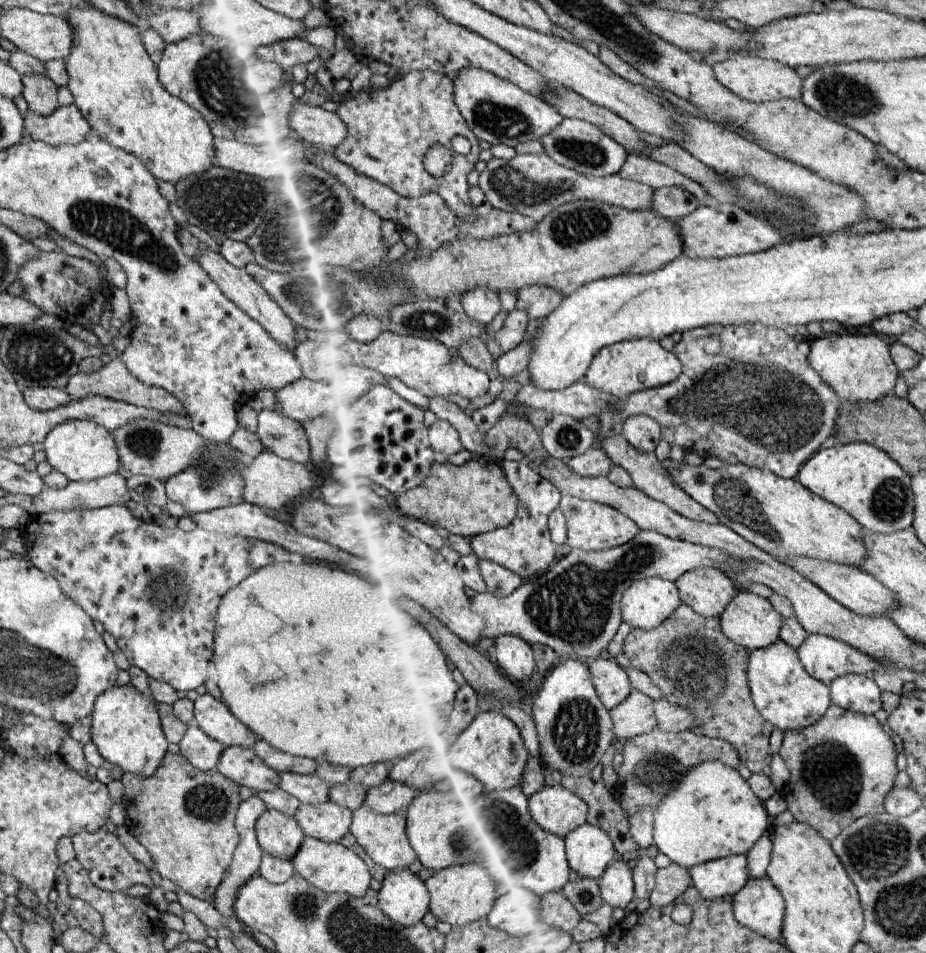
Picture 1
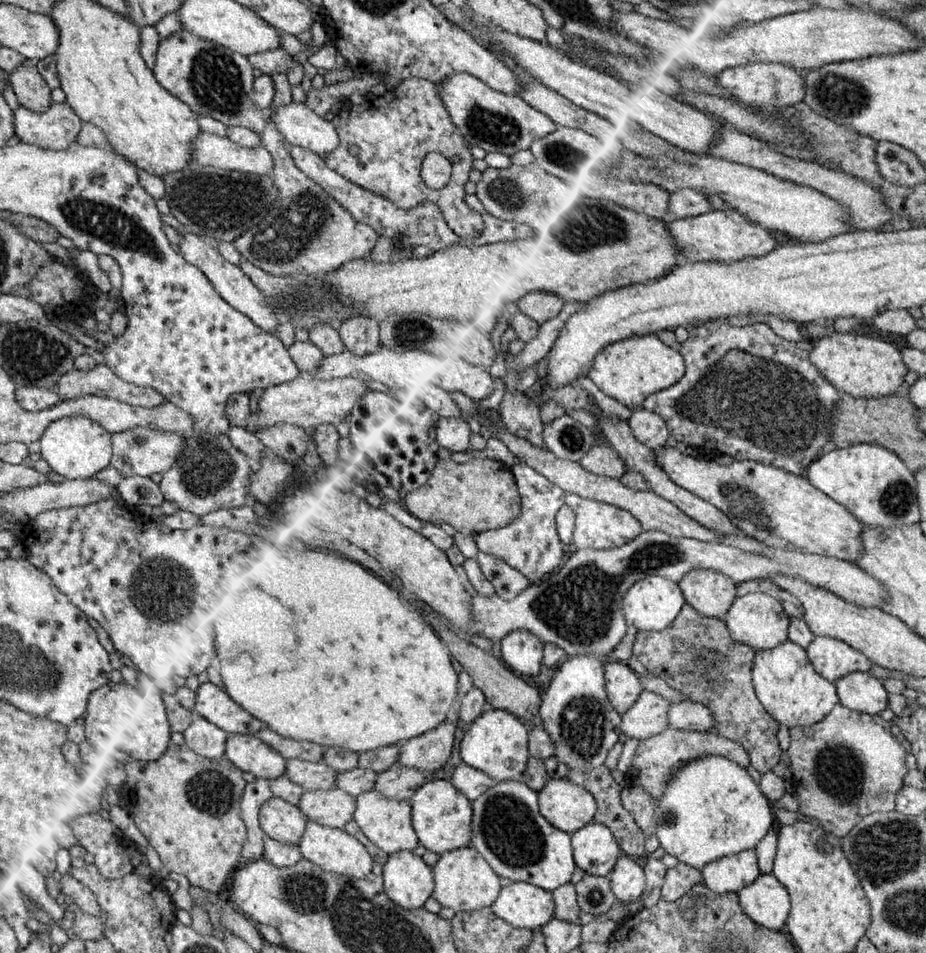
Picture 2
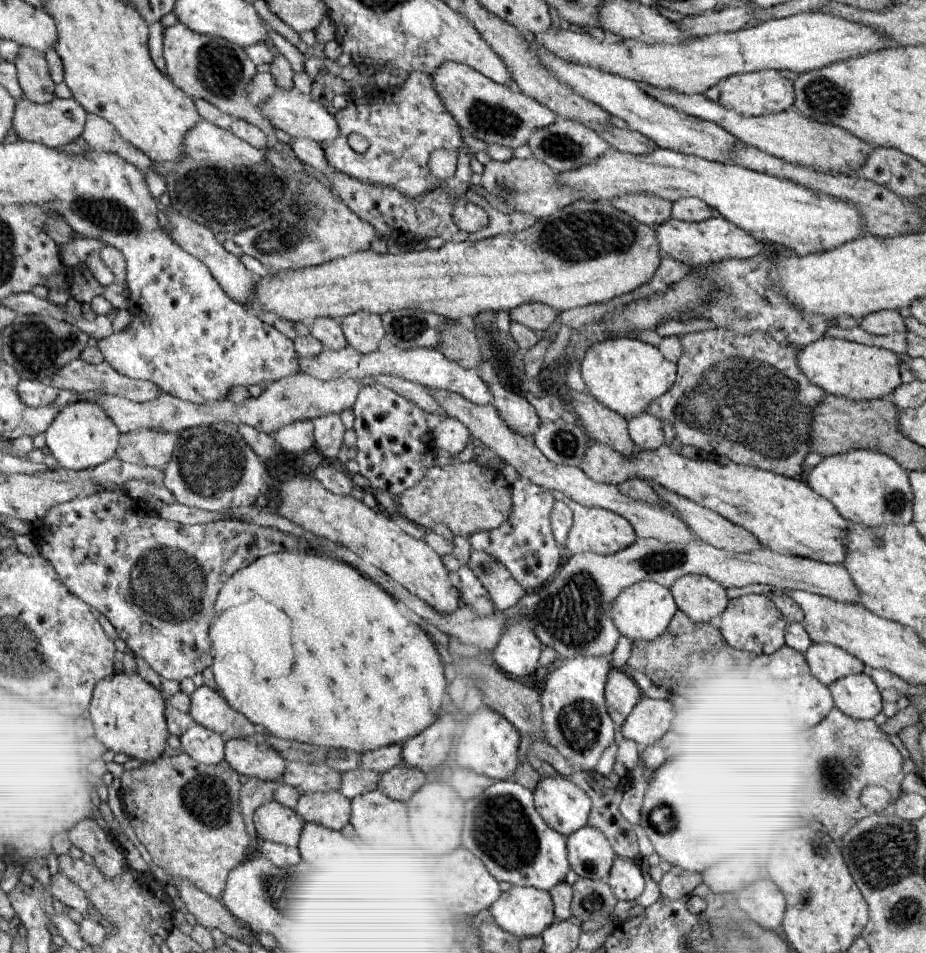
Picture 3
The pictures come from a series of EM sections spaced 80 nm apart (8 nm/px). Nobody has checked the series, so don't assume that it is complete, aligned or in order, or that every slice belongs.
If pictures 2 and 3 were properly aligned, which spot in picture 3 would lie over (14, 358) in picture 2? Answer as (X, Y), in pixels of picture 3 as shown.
(18, 353)

